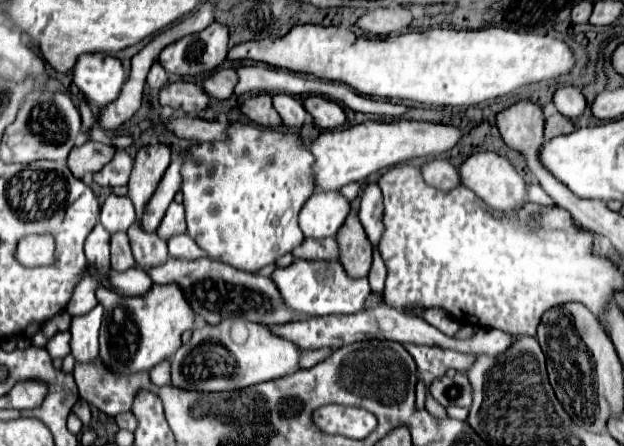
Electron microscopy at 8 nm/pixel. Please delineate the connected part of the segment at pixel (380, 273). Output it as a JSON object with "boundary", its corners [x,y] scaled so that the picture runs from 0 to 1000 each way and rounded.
{"boundary":[[[598,558],[598,599],[591,608],[591,630],[598,635],[598,643],[604,643],[604,652],[614,652],[614,635],[620,621],[620,599],[607,572],[607,558]]]}

